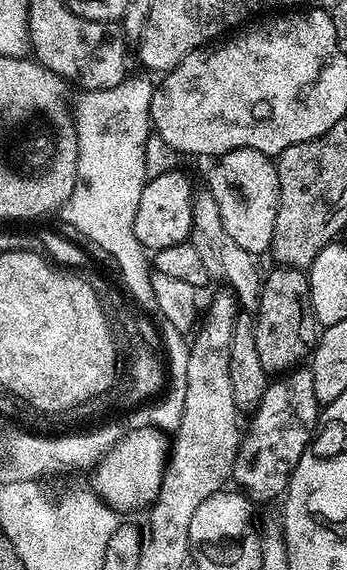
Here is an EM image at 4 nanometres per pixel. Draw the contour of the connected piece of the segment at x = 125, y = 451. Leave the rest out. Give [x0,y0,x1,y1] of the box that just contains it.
[91,426,170,513]

